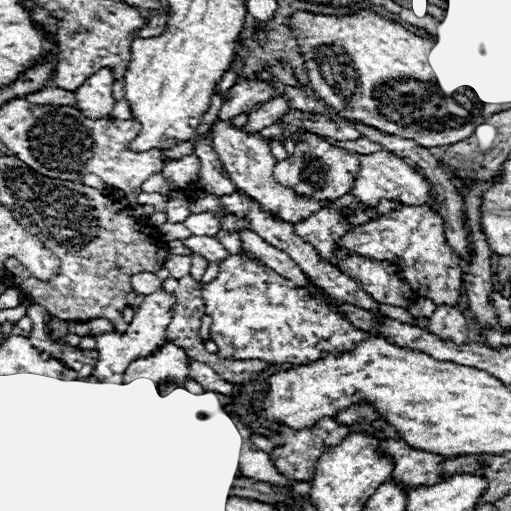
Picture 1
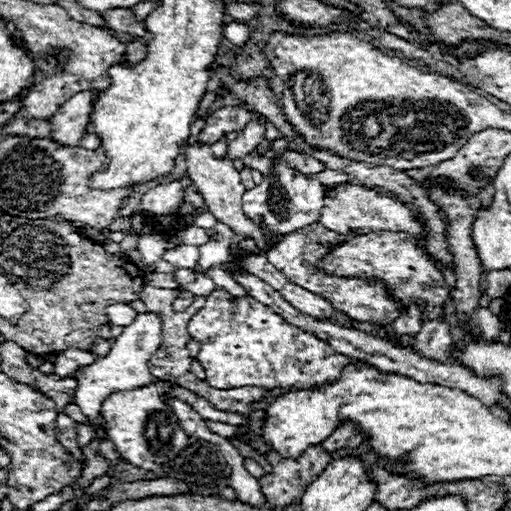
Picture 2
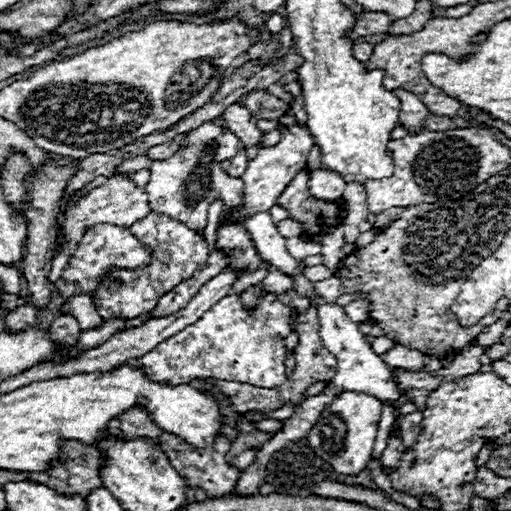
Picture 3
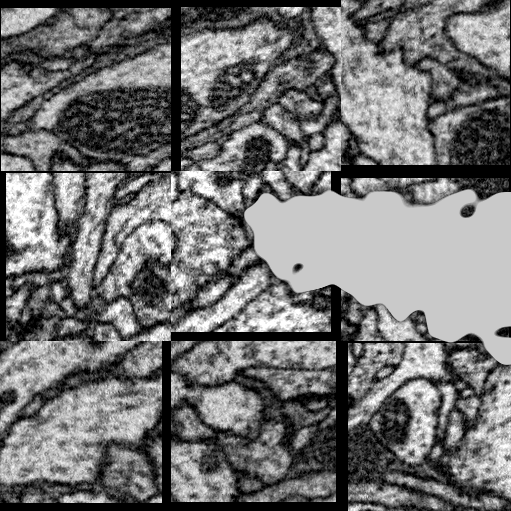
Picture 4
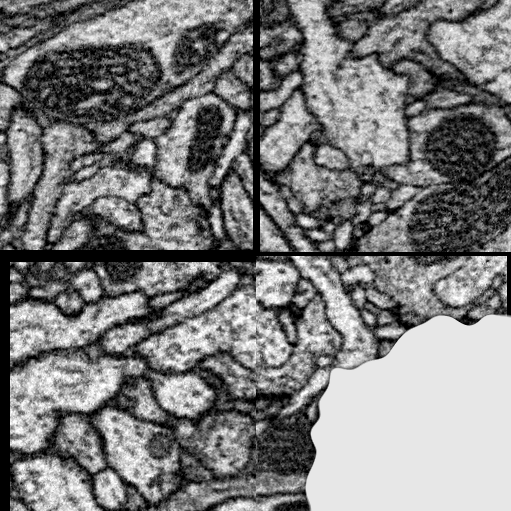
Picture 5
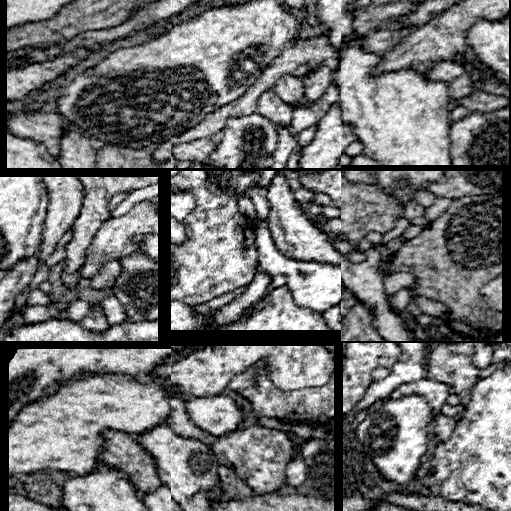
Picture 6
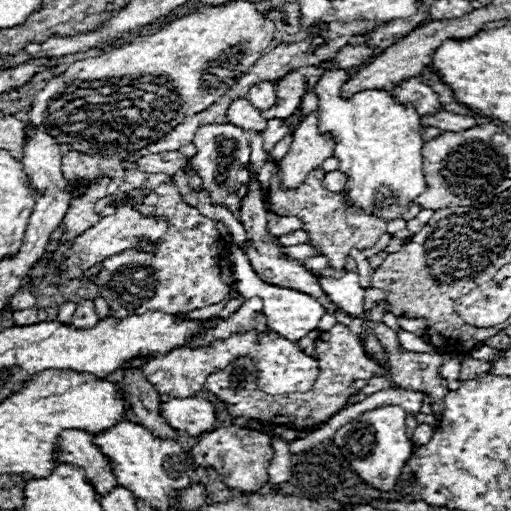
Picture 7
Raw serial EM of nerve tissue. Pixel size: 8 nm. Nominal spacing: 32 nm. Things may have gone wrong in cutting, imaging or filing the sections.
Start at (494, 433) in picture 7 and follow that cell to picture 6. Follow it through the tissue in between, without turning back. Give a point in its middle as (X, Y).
(487, 461)

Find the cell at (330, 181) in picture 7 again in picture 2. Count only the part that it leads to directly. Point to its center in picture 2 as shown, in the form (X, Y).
(165, 199)

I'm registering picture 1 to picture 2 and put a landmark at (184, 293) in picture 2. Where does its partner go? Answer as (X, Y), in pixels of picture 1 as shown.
(202, 261)

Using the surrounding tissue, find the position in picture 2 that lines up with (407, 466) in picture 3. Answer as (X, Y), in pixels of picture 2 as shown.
(74, 467)

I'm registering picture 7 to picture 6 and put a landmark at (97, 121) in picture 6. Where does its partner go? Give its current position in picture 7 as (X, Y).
(63, 130)

